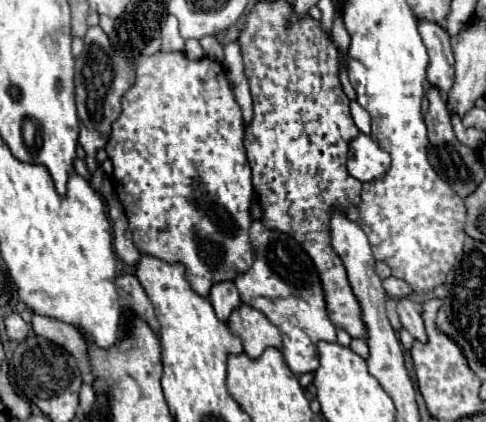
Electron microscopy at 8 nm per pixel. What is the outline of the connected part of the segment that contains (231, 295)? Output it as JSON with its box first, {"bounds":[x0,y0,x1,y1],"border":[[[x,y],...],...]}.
{"bounds":[209,282,241,322],"border":[[[221,282],[221,284],[215,284],[211,288],[211,296],[209,296],[213,308],[215,308],[215,314],[221,322],[229,322],[229,316],[233,310],[237,310],[241,306],[241,300],[239,300],[239,292],[235,288],[233,282]]]}

